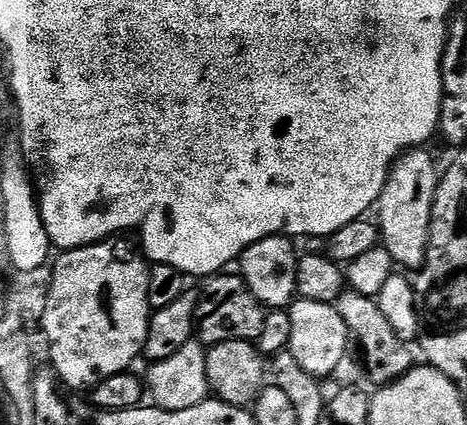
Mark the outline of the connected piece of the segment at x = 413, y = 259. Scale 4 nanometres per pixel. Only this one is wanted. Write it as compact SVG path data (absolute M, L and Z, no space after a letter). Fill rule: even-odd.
M416 148L396 159L377 203L377 225L382 249L387 250L400 267L408 266L411 272L418 271L427 258L433 200L441 177L441 170L435 167L434 160L427 152L426 149Z

